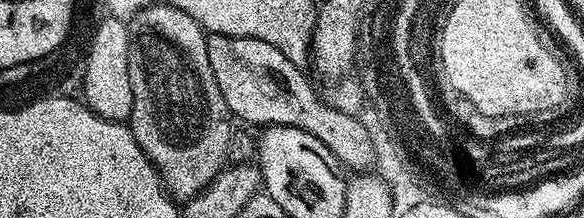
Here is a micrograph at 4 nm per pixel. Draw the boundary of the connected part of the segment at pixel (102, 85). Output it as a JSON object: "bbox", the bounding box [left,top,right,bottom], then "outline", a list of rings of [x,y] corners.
{"bbox":[81,16,133,122],"outline":[[[108,16],[95,29],[91,37],[91,50],[86,50],[86,67],[81,100],[87,108],[92,109],[101,119],[130,122],[133,111],[133,86],[129,84],[129,39],[127,25],[120,18]]]}

